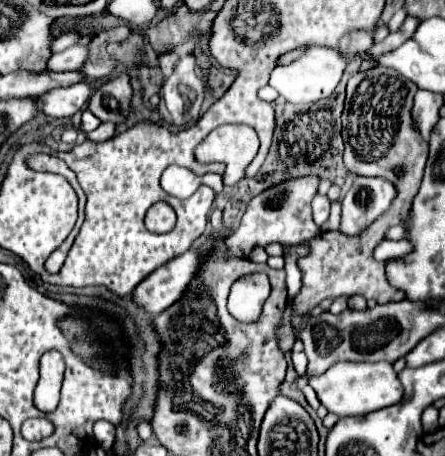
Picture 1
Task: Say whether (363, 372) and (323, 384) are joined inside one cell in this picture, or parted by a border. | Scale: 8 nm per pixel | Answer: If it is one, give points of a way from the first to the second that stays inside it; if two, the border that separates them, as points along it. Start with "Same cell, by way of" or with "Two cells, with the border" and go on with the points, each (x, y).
Same cell, by way of (343, 376)

